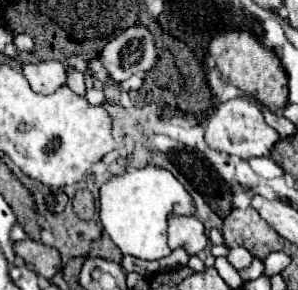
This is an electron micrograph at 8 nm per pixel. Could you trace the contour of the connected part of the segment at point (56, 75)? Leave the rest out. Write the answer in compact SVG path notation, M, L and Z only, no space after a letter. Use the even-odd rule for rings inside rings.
M47 61L47 63L27 63L23 65L23 75L27 77L33 91L41 95L49 95L65 85L65 65L59 61Z

